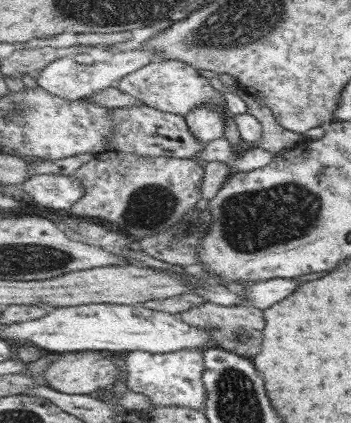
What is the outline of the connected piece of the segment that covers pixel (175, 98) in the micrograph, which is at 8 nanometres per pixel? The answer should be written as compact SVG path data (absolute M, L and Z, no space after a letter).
M174 58L156 60L135 72L129 73L115 86L138 98L147 106L163 112L179 114L183 117L189 115L191 111L202 106L202 104L208 104L222 114L227 111L223 93L215 90L209 79L199 74L199 69L187 64L186 61L175 60Z

